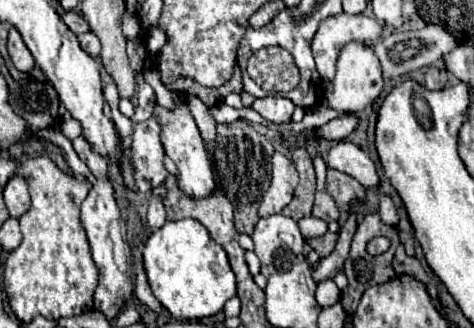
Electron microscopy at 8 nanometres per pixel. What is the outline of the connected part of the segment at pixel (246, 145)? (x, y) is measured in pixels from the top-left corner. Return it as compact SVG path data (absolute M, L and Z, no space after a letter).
M244 118L230 124L218 124L218 146L216 146L216 168L220 184L226 190L228 200L234 206L234 224L240 234L252 234L258 222L258 206L262 200L262 184L268 180L268 162L274 154L272 144L258 134Z

